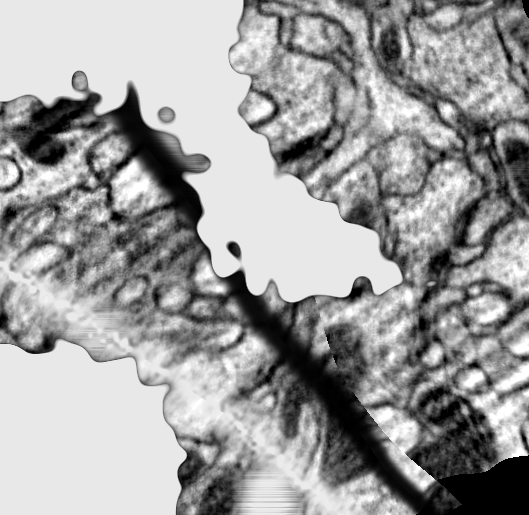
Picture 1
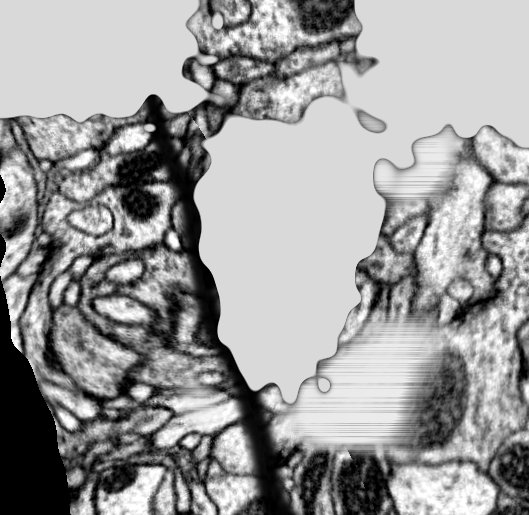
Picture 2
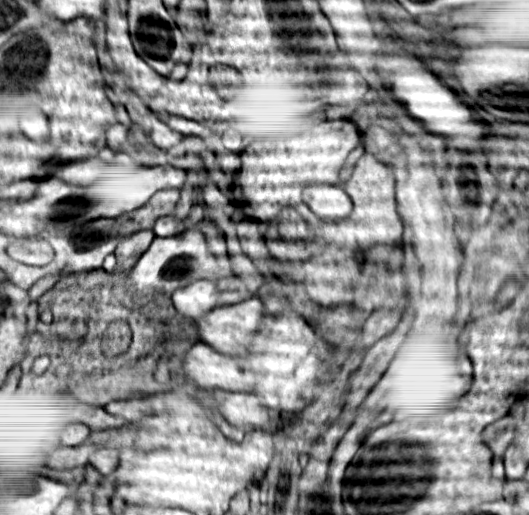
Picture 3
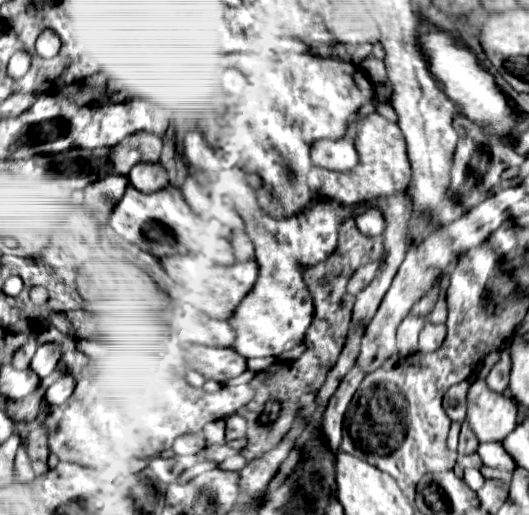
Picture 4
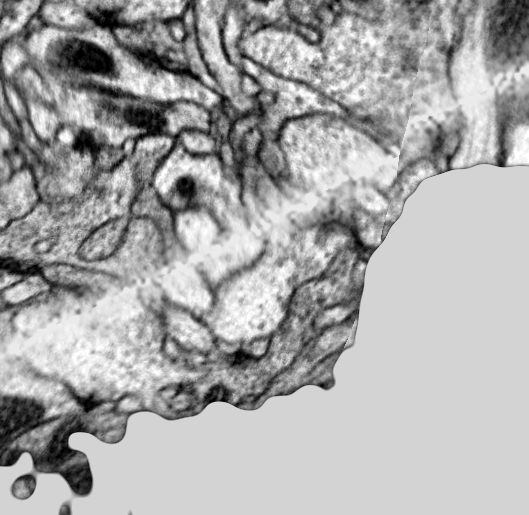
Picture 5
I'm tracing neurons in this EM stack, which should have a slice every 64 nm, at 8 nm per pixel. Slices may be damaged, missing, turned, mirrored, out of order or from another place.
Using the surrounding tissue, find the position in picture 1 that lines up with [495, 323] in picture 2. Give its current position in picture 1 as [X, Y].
[392, 300]

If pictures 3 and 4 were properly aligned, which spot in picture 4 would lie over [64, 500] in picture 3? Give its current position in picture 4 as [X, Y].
[11, 438]

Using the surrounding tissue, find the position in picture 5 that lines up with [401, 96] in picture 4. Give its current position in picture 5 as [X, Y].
[463, 156]

